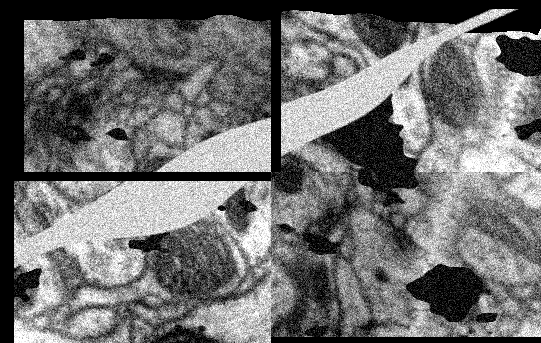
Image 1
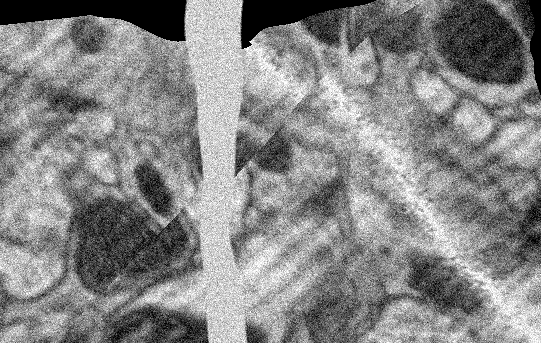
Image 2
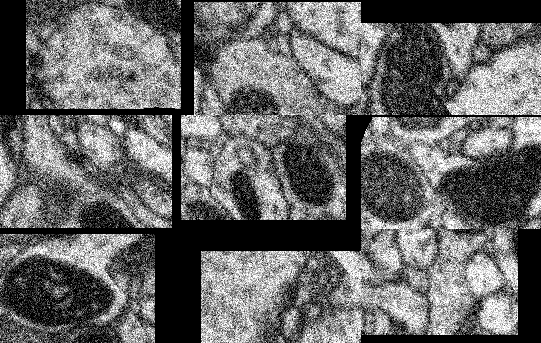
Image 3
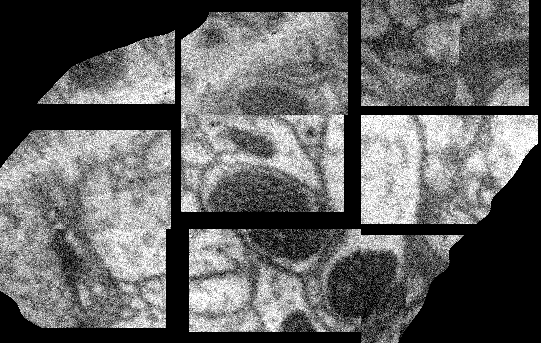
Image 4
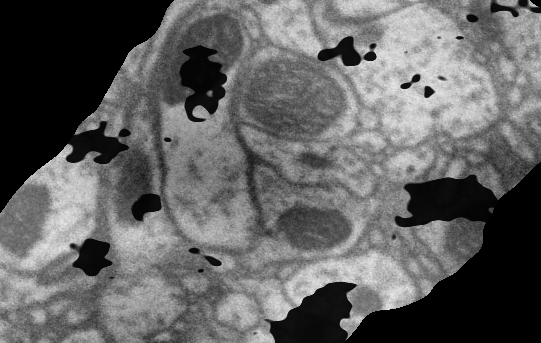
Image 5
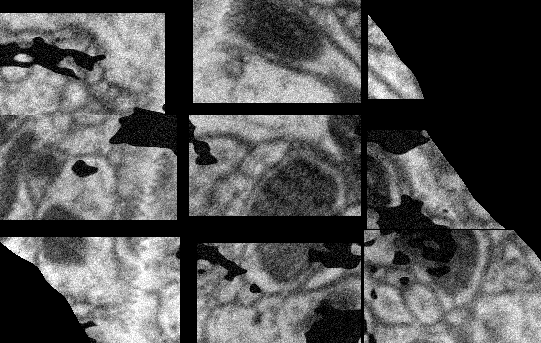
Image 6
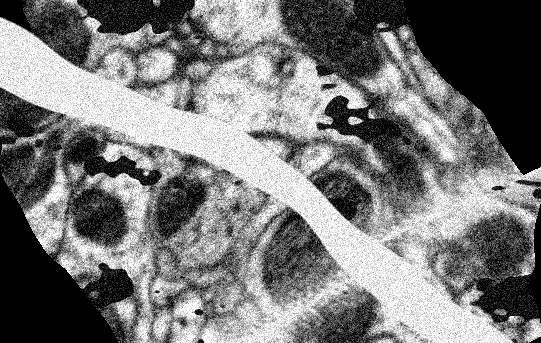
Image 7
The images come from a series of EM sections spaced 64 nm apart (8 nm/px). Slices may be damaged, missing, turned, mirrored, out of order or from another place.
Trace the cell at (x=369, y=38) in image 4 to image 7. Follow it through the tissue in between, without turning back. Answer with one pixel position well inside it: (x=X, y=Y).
(x=157, y=65)

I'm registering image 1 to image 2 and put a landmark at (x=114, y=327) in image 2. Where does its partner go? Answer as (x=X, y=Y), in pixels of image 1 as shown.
(x=159, y=342)

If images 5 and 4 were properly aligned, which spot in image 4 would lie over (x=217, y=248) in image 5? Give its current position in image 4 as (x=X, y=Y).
(x=372, y=85)

